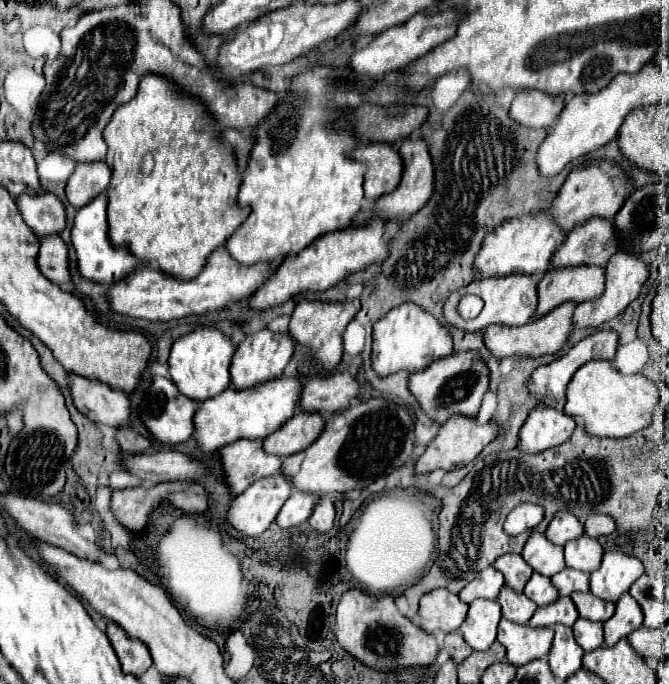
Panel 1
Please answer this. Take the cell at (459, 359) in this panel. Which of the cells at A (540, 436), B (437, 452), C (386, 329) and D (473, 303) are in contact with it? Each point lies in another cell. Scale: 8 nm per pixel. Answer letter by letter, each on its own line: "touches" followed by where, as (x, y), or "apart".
A: apart
B: touches (457, 414)
C: touches (431, 363)
D: apart

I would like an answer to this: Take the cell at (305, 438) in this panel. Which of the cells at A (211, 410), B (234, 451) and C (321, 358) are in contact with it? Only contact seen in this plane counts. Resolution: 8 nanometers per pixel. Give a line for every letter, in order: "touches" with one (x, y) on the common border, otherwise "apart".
A: touches (281, 425)
B: touches (269, 453)
C: apart

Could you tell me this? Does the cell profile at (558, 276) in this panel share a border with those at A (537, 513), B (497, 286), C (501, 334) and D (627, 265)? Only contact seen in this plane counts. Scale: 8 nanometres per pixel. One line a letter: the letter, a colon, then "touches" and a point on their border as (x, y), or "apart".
A: apart
B: touches (536, 298)
C: touches (555, 308)
D: touches (602, 291)

